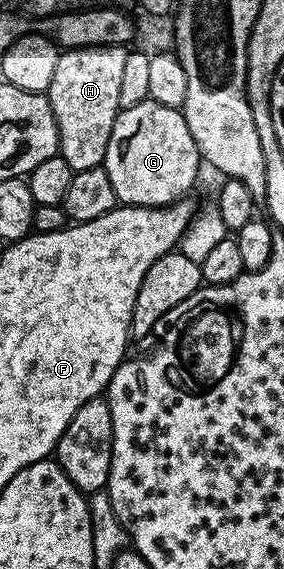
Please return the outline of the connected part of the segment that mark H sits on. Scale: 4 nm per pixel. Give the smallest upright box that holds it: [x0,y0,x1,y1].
[45,46,128,170]

